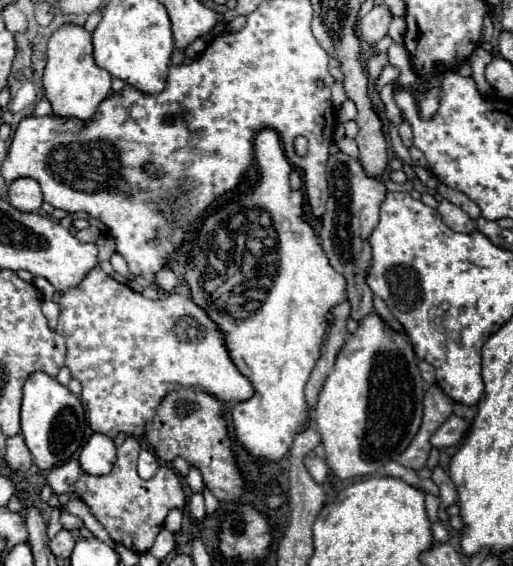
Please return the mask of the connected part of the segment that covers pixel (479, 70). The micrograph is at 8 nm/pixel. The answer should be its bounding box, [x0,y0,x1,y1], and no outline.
[470,45,492,94]

